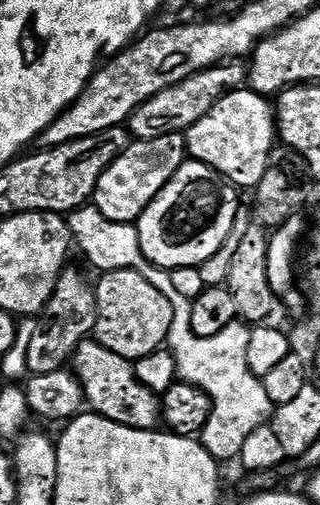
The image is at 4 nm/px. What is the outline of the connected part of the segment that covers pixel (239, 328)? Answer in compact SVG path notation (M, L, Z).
M92 203L82 209L75 209L73 213L67 214L66 218L75 248L80 248L85 259L94 268L100 269L101 274L113 273L119 269L133 269L148 283L158 287L158 291L162 291L166 299L170 299L170 307L174 307L174 319L166 345L174 355L177 378L200 388L212 400L209 421L202 432L202 444L217 462L235 462L246 439L258 427L271 422L274 412L274 404L270 396L266 395L266 387L263 386L261 378L256 377L254 371L250 371L250 363L246 359L252 329L235 320L230 323L230 327L226 327L226 331L218 331L218 335L194 335L190 327L192 301L176 290L169 270L160 269L150 259L146 259L140 242L140 231L135 224L114 223L106 219L106 215L102 215L102 211L98 211Z

